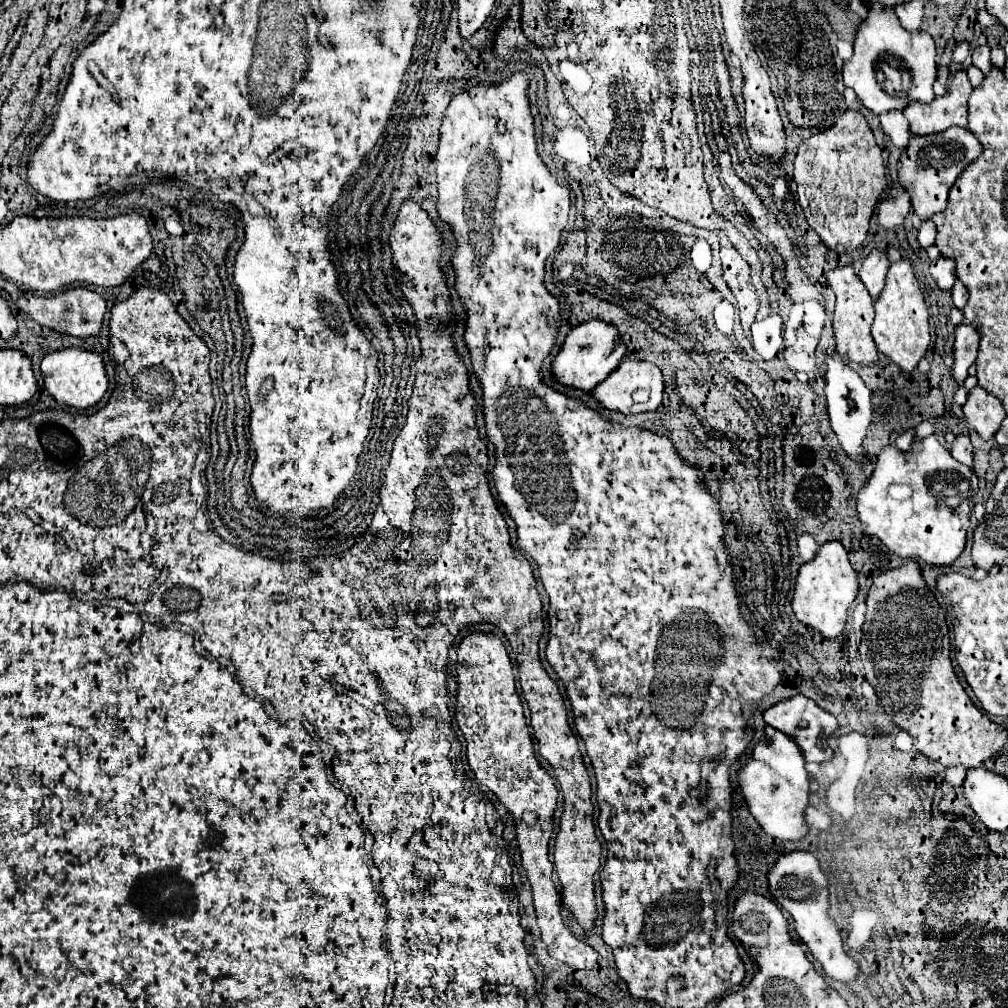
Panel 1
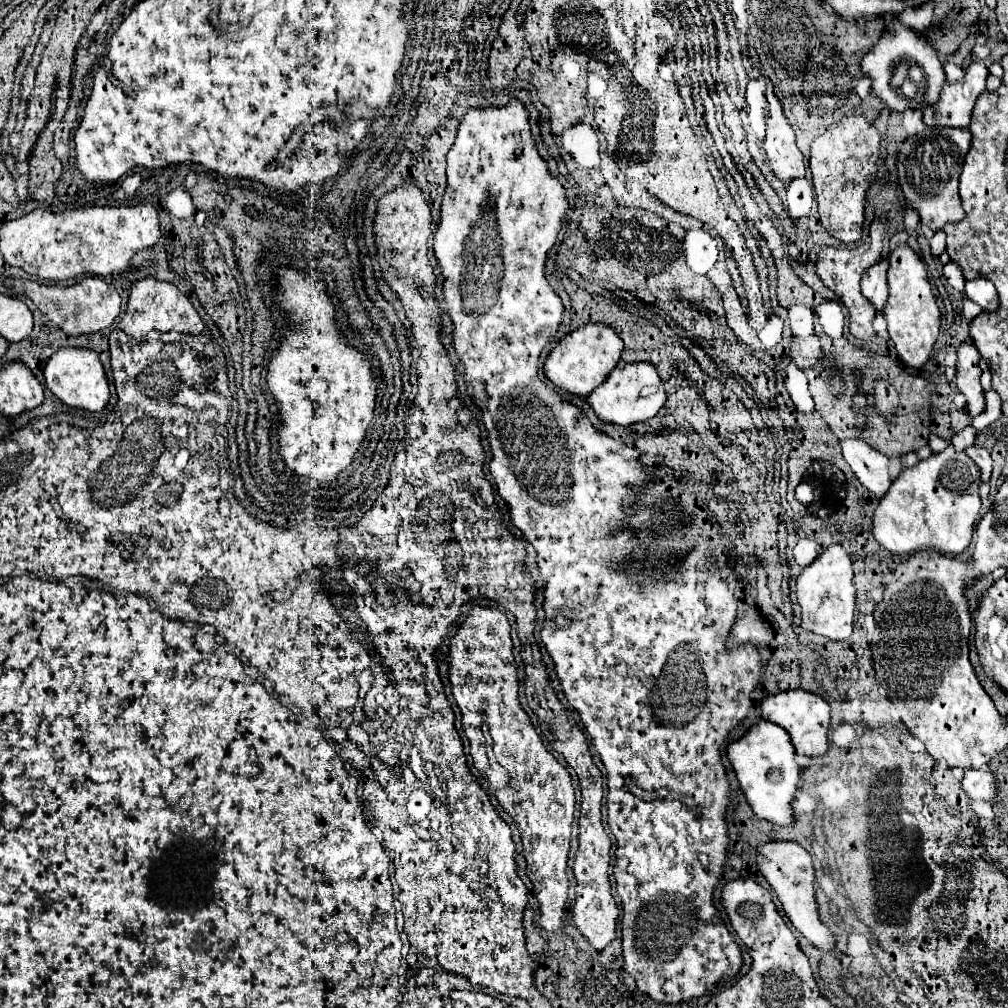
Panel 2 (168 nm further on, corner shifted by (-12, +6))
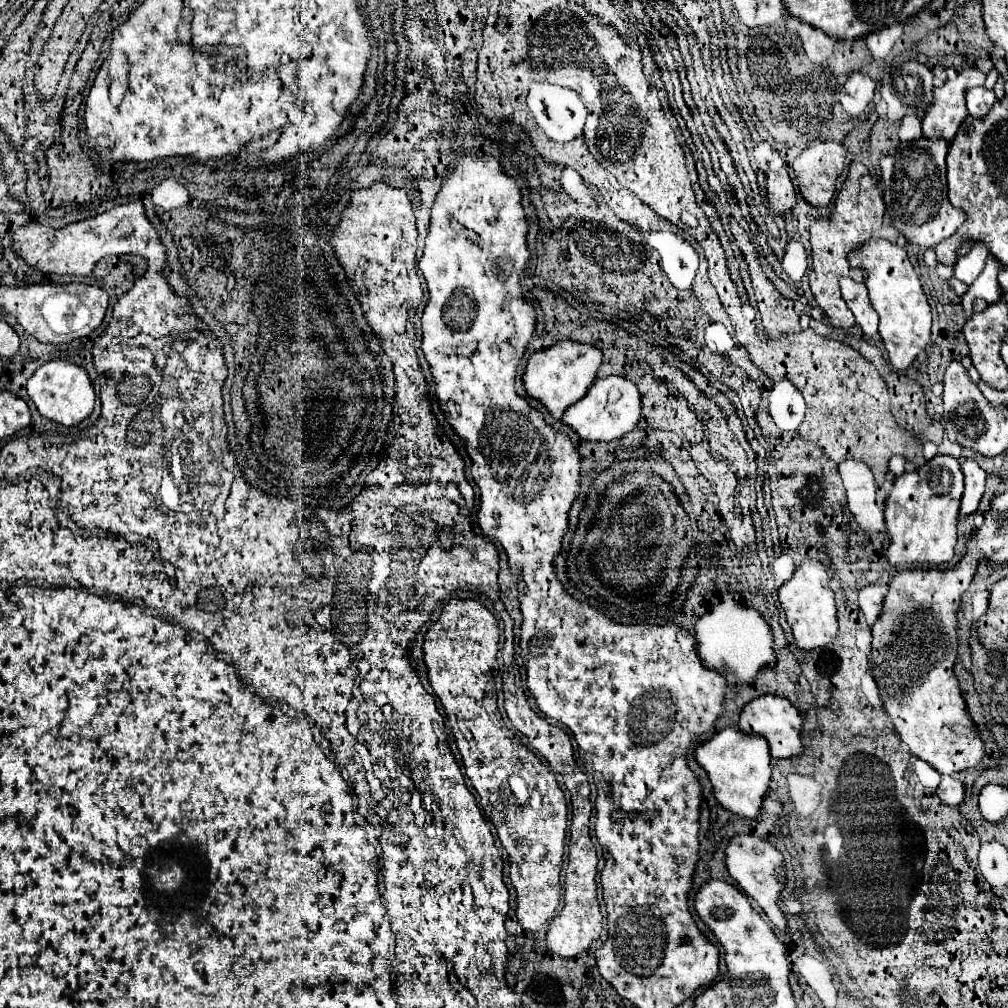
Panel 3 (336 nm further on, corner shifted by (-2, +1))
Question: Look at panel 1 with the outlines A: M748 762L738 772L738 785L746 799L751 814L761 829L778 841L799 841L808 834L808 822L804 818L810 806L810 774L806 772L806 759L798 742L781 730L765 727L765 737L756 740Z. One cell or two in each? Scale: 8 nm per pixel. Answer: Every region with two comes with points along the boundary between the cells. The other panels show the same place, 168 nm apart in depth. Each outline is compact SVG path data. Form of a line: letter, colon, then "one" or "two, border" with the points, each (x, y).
A: one

